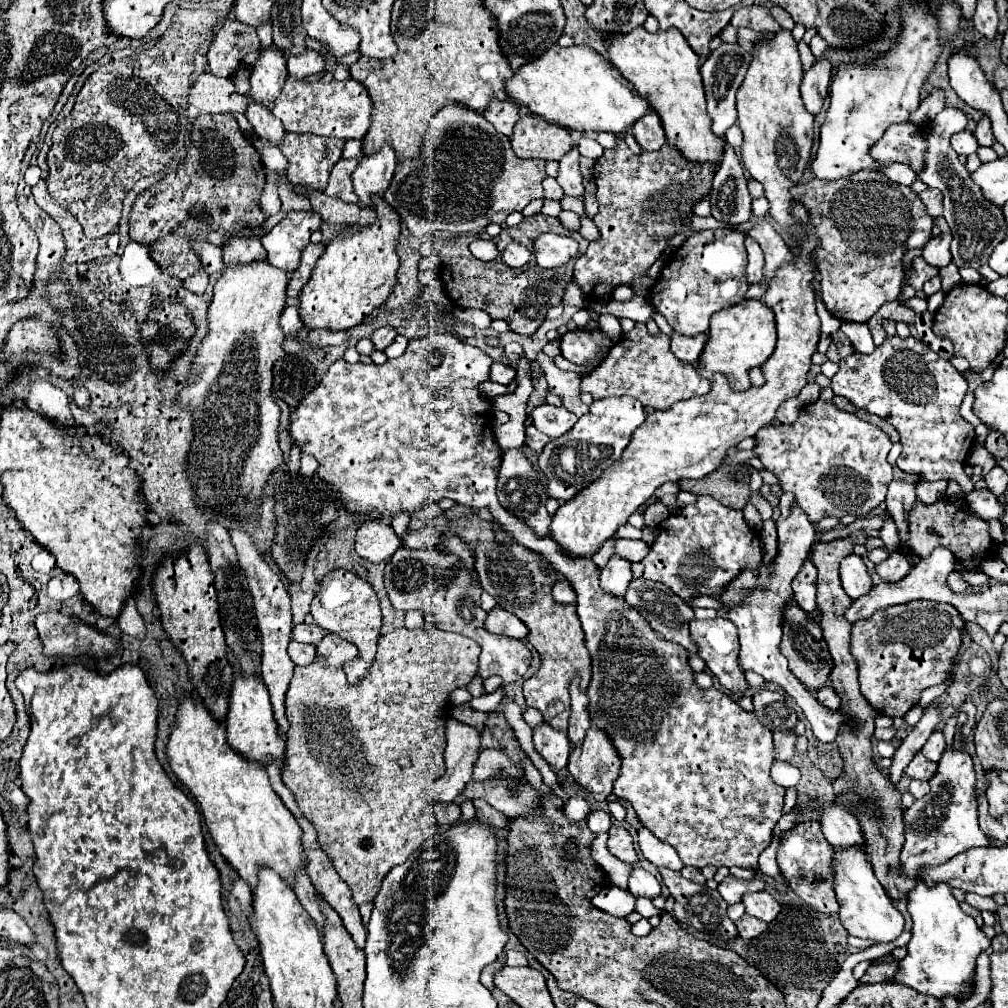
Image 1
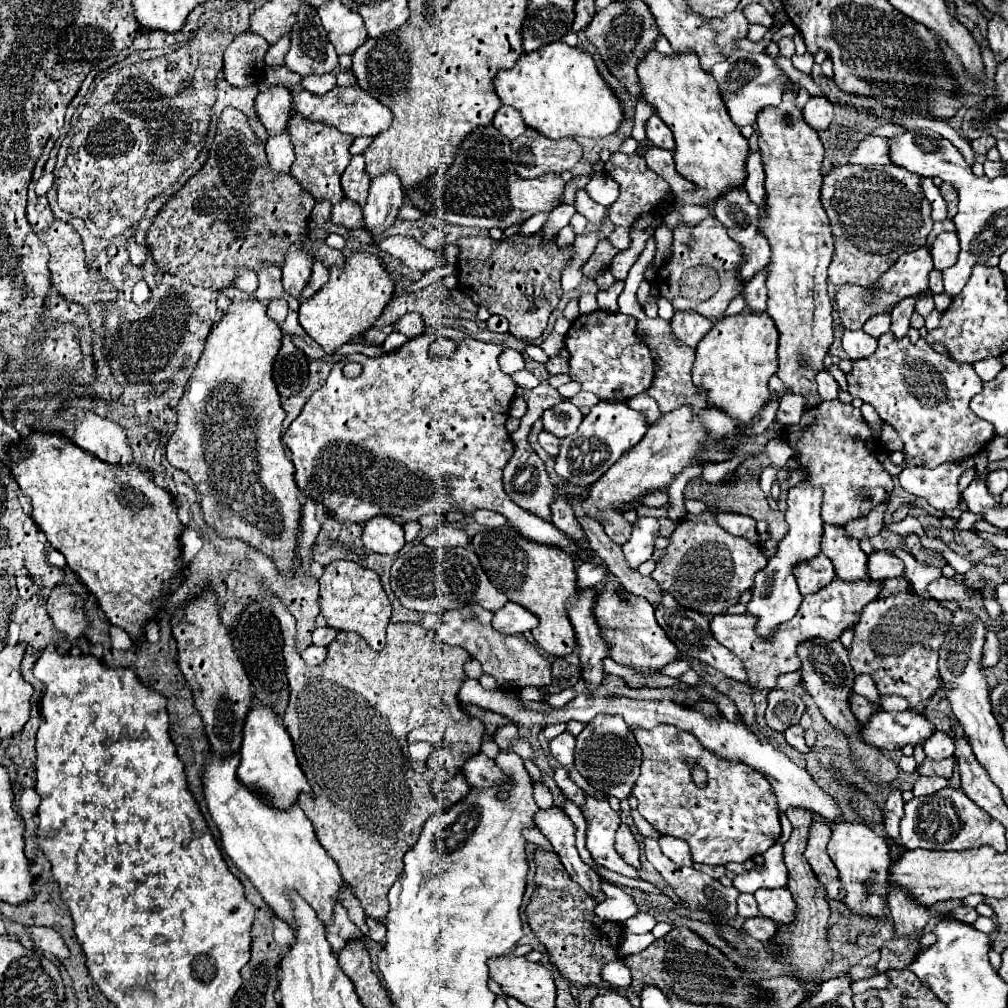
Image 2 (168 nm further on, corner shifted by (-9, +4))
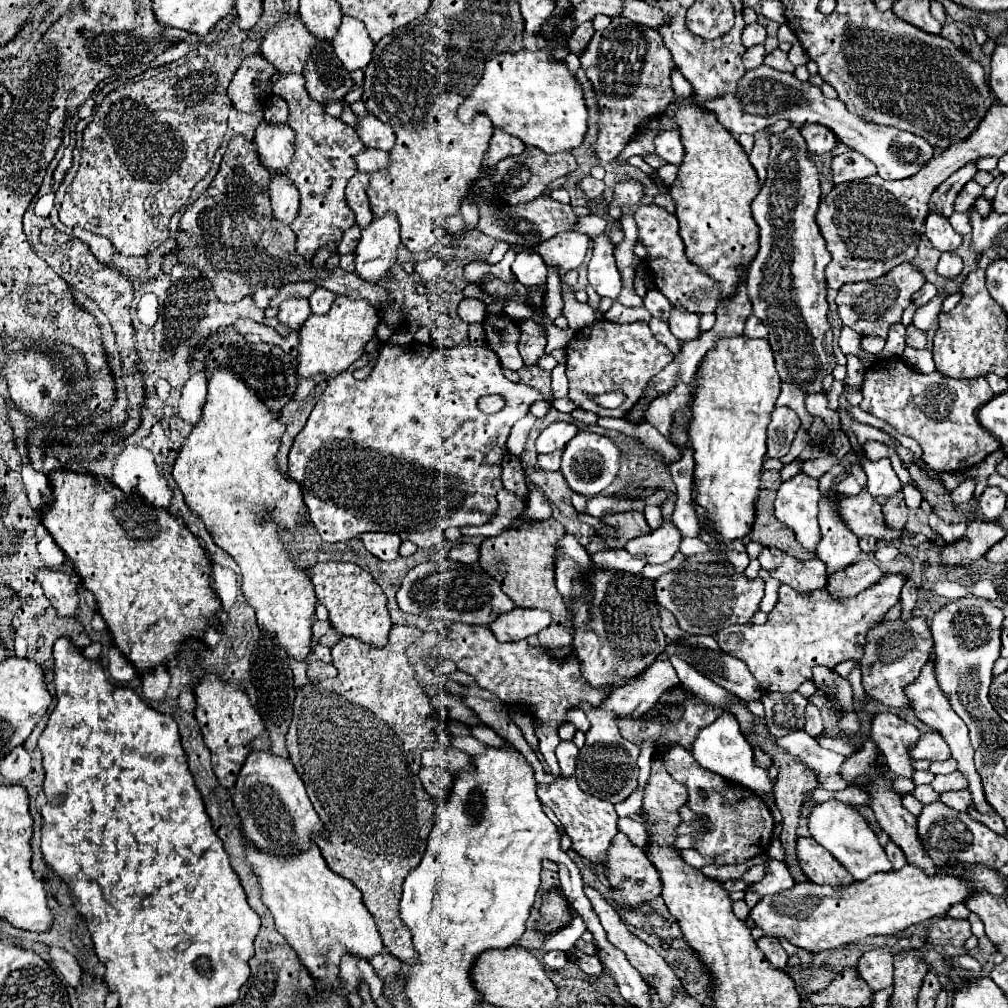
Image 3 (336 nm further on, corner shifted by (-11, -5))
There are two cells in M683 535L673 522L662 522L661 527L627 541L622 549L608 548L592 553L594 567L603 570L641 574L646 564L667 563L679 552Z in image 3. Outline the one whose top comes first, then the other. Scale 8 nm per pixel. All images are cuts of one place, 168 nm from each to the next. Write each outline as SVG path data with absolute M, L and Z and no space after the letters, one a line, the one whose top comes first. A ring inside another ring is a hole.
M664 521L661 527L627 541L624 549L631 557L645 559L649 565L658 565L667 563L679 552L682 538L673 522Z
M608 548L604 551L592 553L594 567L603 570L621 571L630 574L641 574L643 567L647 564L645 559L631 557L628 551L622 549Z

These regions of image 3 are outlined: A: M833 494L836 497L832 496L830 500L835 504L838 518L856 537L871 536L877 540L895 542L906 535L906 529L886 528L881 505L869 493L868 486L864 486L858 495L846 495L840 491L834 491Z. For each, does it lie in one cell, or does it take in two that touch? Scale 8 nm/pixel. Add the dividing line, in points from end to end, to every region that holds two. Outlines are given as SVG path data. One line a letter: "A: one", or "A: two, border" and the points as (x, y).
A: one

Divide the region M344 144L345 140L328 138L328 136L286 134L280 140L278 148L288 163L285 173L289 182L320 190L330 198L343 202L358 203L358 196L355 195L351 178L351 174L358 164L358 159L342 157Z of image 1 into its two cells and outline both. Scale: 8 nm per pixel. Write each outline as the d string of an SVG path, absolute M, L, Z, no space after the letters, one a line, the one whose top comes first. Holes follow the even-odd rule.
M286 134L280 140L278 148L288 163L285 173L289 182L322 191L327 187L329 173L333 169L333 165L342 157L344 144L345 140L328 138L328 136Z
M343 158L335 165L329 173L329 181L327 187L322 192L330 198L342 200L343 202L358 203L358 196L355 195L354 186L352 184L351 174L355 171L357 158Z

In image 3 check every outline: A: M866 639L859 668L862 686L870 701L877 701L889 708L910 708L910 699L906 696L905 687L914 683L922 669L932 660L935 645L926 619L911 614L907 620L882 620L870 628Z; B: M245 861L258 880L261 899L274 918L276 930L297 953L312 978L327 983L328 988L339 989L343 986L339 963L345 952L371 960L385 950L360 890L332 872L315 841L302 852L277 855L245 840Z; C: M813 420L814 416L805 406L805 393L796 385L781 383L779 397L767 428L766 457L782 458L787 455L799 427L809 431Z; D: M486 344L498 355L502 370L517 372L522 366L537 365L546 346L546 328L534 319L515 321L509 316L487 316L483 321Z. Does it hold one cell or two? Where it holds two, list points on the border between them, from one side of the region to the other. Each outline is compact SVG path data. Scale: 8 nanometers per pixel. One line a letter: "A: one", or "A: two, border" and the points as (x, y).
A: one
B: one
C: two, border (775, 406), (789, 406), (797, 414), (801, 426)
D: two, border (517, 321), (519, 334), (516, 345), (524, 365)

